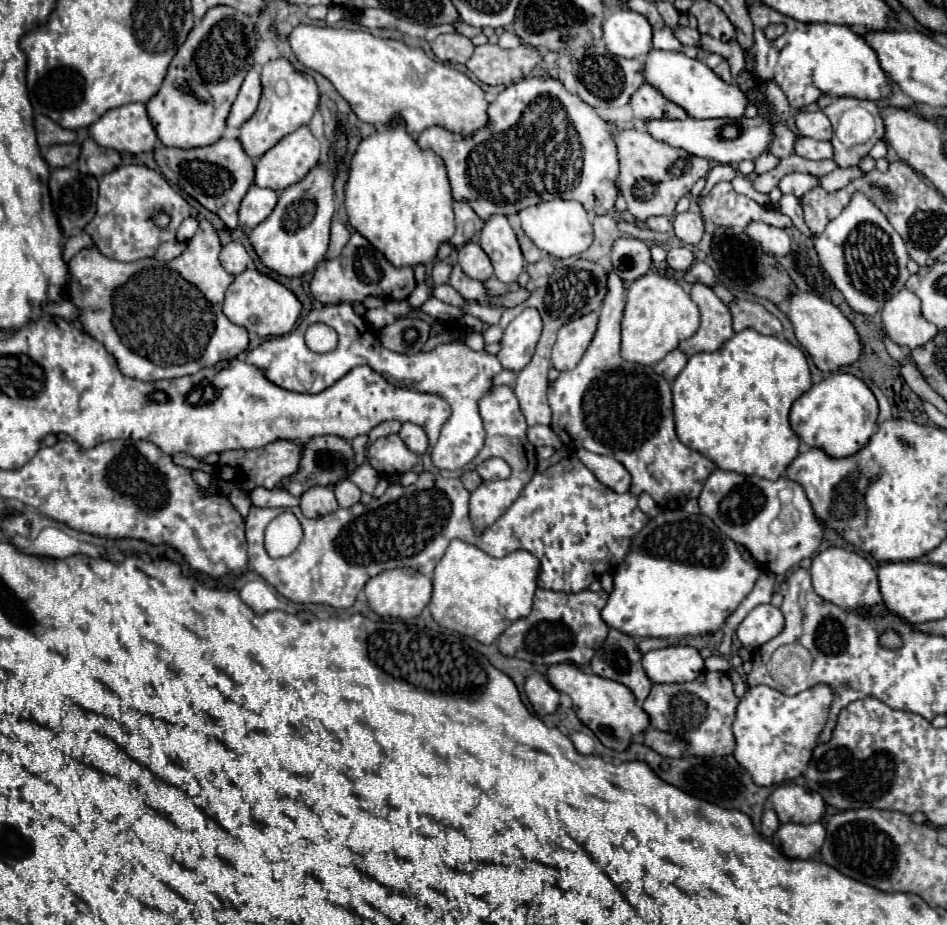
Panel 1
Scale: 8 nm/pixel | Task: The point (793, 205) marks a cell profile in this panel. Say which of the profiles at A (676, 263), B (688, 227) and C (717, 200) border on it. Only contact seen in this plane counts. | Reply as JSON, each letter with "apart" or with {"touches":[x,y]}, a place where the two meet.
{"A":"apart","B":"apart","C":{"touches":[785,214]}}

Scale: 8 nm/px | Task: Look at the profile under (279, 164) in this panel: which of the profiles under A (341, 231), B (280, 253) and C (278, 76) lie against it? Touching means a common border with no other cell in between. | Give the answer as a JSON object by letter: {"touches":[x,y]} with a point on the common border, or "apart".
{"A":"apart","B":{"touches":[300,180]},"C":{"touches":[280,140]}}

